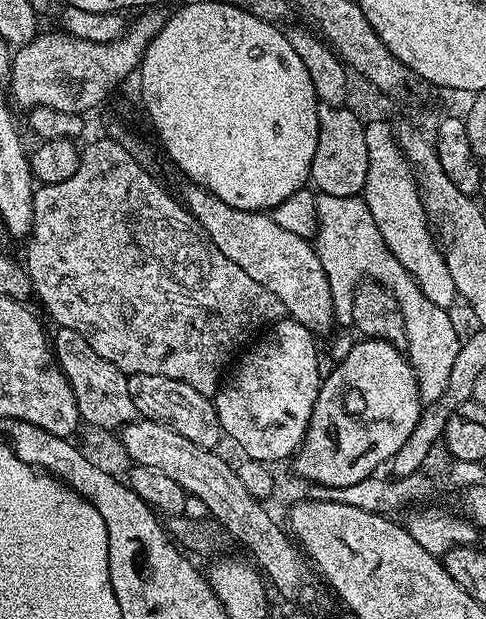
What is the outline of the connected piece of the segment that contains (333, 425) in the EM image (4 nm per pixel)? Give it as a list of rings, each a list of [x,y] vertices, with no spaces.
[[[371,339],[356,345],[336,365],[332,377],[323,378],[316,409],[308,420],[308,430],[304,443],[296,450],[296,473],[306,480],[320,485],[324,481],[325,490],[350,487],[351,484],[373,476],[384,460],[391,462],[396,456],[396,450],[410,438],[415,425],[419,421],[422,404],[419,397],[419,387],[416,382],[416,372],[407,356],[398,351],[397,346],[388,341],[379,342]]]

